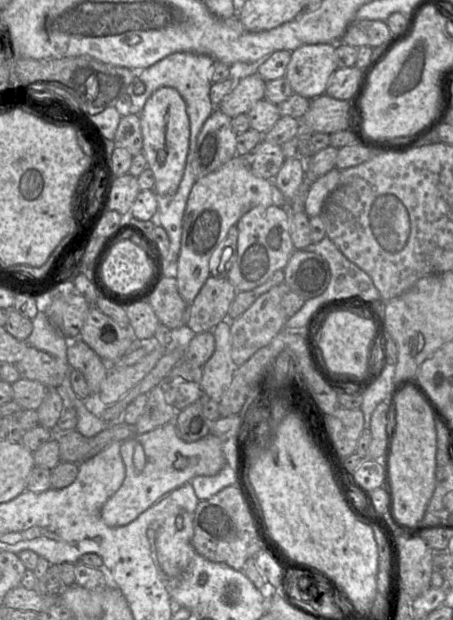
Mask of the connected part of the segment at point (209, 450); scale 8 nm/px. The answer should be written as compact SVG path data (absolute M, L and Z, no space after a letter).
M174 422L143 434L134 434L121 444L125 478L121 487L102 506L102 521L109 527L127 525L163 496L194 477L217 474L226 464L225 441L209 433L196 442L187 443L177 435Z

